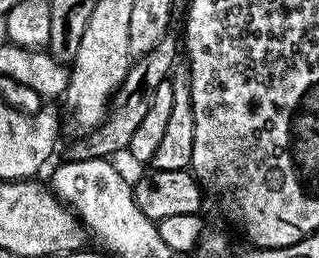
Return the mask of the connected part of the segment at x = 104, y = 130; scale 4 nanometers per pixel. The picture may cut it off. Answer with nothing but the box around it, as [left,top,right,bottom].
[67,35,179,161]

